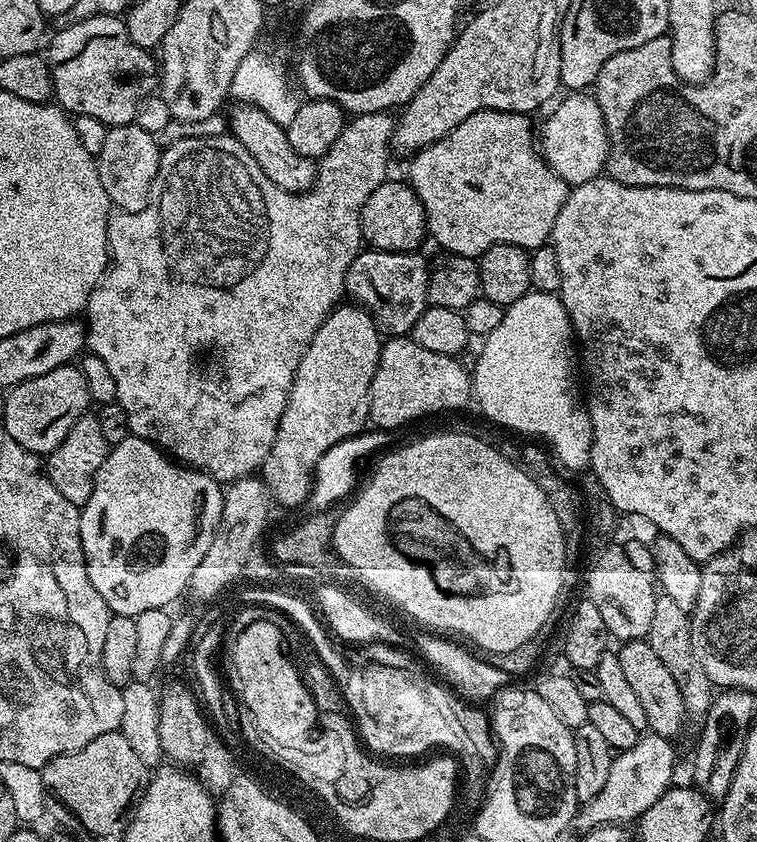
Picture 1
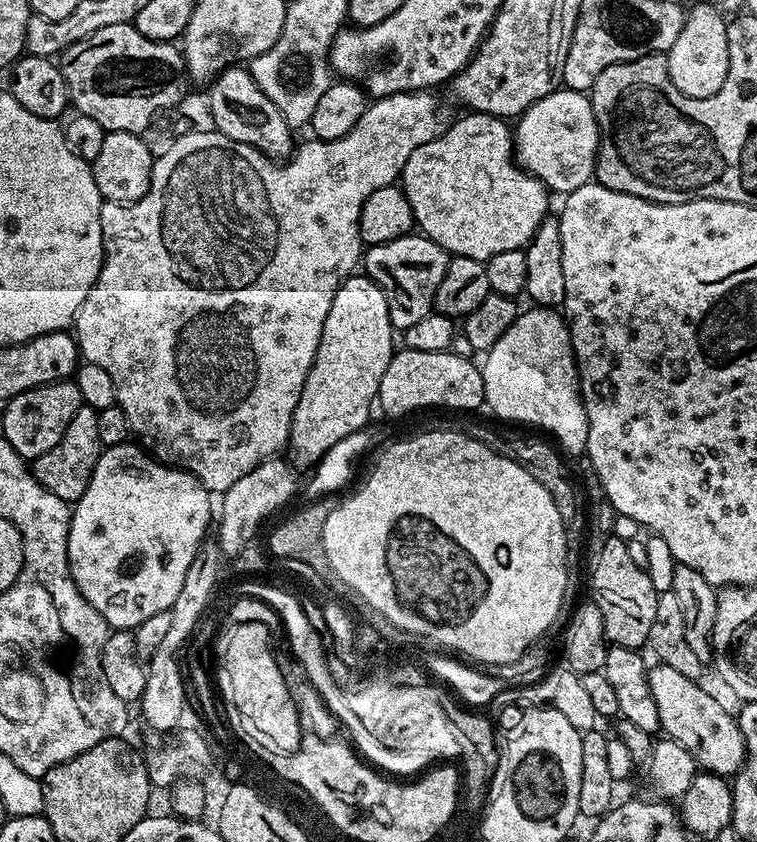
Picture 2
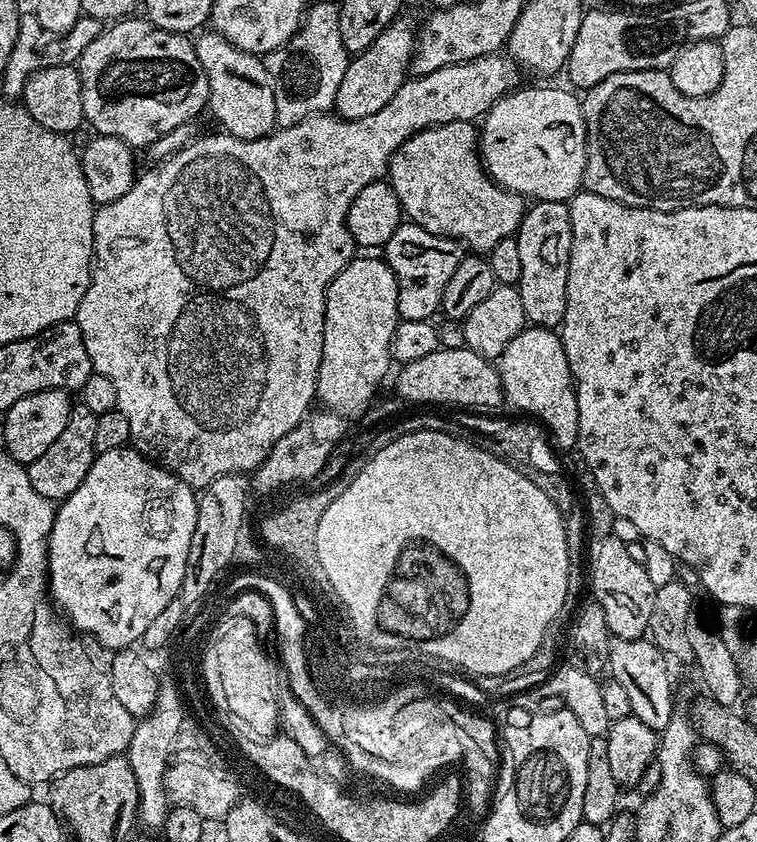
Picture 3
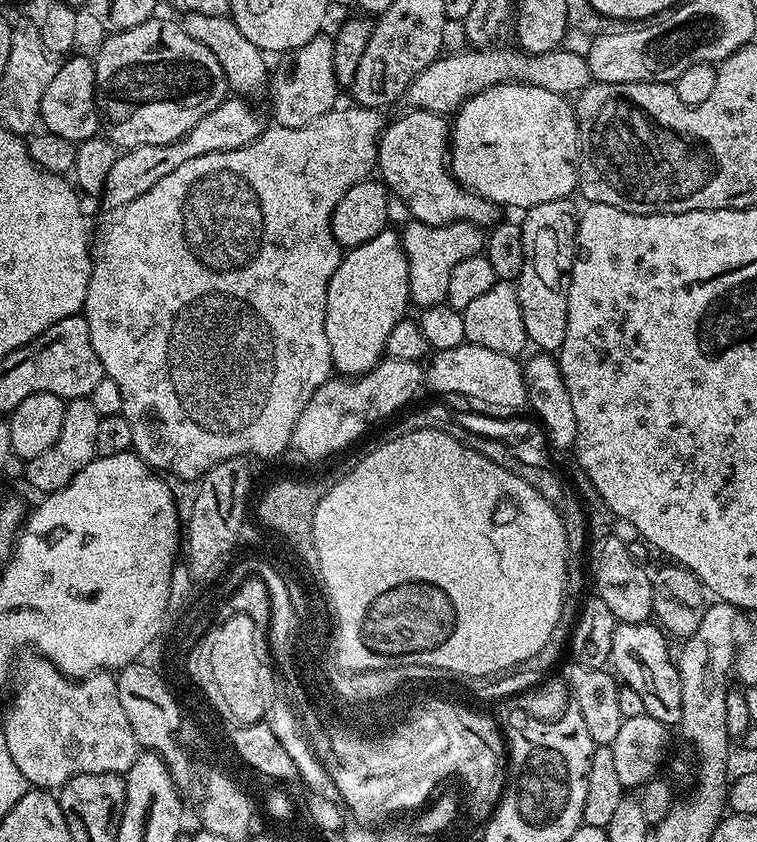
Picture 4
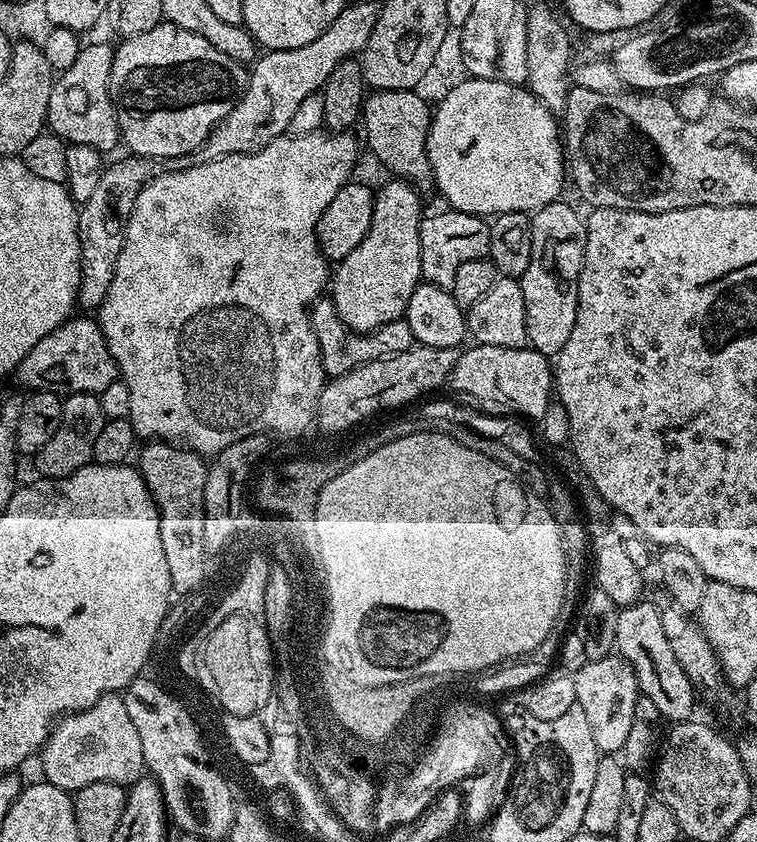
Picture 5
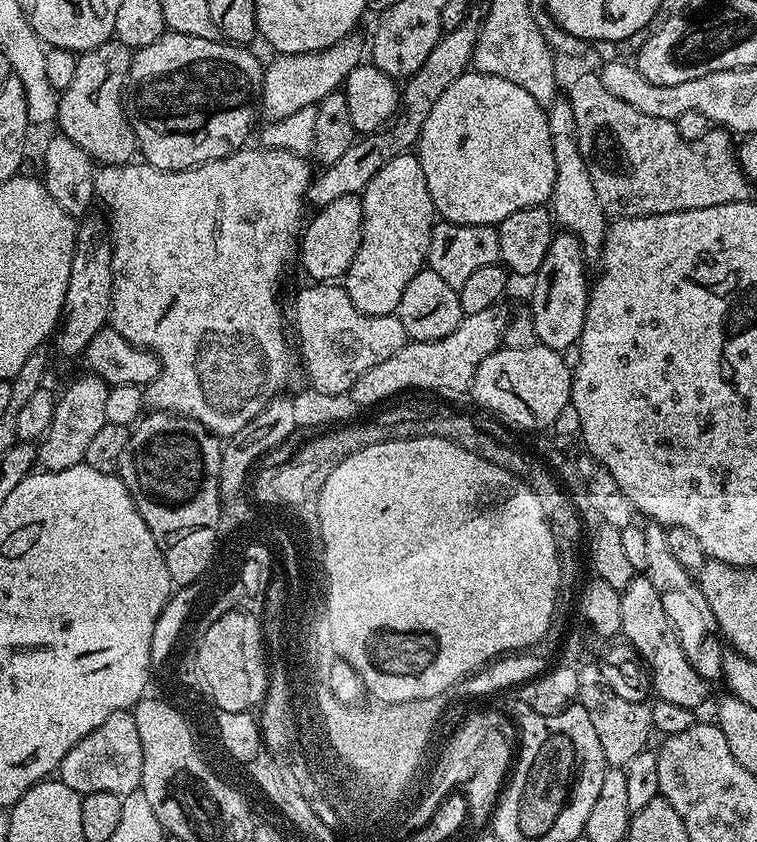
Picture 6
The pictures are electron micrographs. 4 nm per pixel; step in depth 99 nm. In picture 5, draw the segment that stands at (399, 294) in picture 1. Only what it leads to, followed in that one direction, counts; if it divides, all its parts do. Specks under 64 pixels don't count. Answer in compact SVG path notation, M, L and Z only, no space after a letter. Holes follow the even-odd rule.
M443 210L420 221L420 275L439 288L452 289L454 273L462 262L487 257L490 250L490 224L485 217Z

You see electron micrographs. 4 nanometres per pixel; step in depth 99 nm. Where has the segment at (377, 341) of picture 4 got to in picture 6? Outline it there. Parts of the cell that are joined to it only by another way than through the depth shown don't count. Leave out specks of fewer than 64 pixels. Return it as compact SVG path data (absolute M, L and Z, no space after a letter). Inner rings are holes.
M404 152L390 158L390 162L370 178L362 199L362 242L348 273L342 278L342 286L350 294L350 302L354 302L362 314L390 316L395 313L410 278L425 267L432 230L438 223L438 213L426 186L426 174L422 174L419 155Z

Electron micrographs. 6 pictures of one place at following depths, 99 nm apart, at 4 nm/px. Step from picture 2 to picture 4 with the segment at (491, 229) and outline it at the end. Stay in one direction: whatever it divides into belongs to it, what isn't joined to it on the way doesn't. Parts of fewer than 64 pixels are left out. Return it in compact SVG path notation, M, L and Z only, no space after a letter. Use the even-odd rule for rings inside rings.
M412 108L389 123L376 145L379 179L408 207L409 217L430 226L465 220L477 226L497 219L497 205L462 187L450 171L450 124L441 113ZM445 120L445 121L444 121ZM493 219L493 220L492 220ZM492 220L492 221L491 221Z

